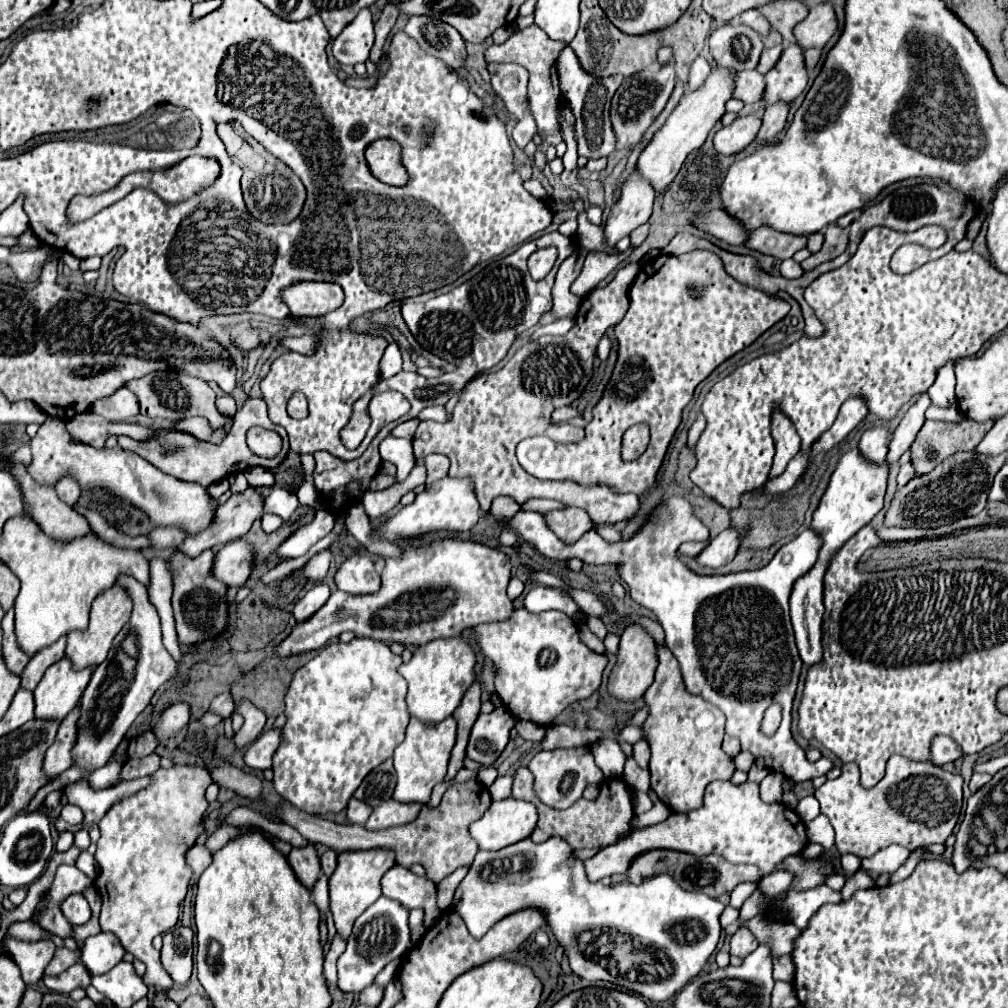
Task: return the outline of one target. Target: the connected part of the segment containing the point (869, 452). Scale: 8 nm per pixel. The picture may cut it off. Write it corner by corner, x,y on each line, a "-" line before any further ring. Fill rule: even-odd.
868,428
860,440
860,452
868,460
882,464
888,454
888,444
890,444
888,436
890,436
888,428

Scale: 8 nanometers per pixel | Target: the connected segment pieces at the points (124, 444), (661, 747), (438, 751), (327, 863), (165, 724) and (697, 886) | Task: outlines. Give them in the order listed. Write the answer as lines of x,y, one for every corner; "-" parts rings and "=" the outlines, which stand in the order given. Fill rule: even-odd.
248,398
242,404
242,408
238,408
234,424
232,424
232,432
222,440
222,444
210,444
210,442
196,440
184,432
164,430
158,438
154,438
150,442
136,442
128,436
120,436
118,446
124,450
130,450
130,452
140,452
140,456
144,456
144,460
148,460
150,464
156,464
156,468
160,468
164,474
176,476
178,480
184,480
184,482
196,482
202,486
210,486
214,480
220,480
220,478
236,474
236,472
246,472
246,468
254,468
254,466
274,470
280,466
280,462
286,458
286,452
290,450
286,431
270,422
268,410
266,410
266,404
262,398
-
252,426
262,426
262,428
268,428
268,430
280,434
282,450
274,458
260,458
260,456
250,452
250,448
246,446
246,432
=
666,646
658,648
658,668
652,686
646,690
644,700
650,708
650,718
644,724
646,740
650,744
650,782
656,796
672,812
688,812
700,808
704,802
704,790
712,780
730,780
734,774
734,762
720,748
724,738
724,714
700,696
692,696
682,680
676,658
-
702,712
710,712
712,724
704,730
696,728
696,718
=
448,716
440,724
420,724
420,720
410,720
404,742
394,750
394,768
398,774
398,784
394,790
394,800
398,802
428,802
432,788
444,780
448,758
456,740
456,720
=
326,850
324,854
322,854
322,858
320,858
320,862
322,862
322,872
330,878
332,876
332,872
336,870
336,858
338,858
338,852
336,850
=
174,704
172,708
168,708
162,714
162,720
160,720
158,730
156,730
156,738
162,740
162,738
176,736
188,724
188,718
190,718
188,704
=
652,850
646,852
642,856
638,856
630,870
628,870
628,880
632,884
642,884
646,878
658,876
658,874
670,874
682,888
690,890
690,892
704,892
712,898
720,898
726,892
732,892
738,884
742,882
760,882
764,878
764,874
756,868
756,866
736,866
736,864
728,864
728,860
720,858
716,854
710,856
692,856
692,854
684,854
684,852
668,852
668,850

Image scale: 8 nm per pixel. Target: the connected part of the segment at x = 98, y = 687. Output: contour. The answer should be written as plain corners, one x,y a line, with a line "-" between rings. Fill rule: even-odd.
120,576
118,582
130,592
134,602
130,622
118,632
108,658
96,666
92,680
82,696
82,716
78,720
78,740
72,750
74,766
96,770
106,766
114,750
134,724
136,716
148,706
154,692
168,680
178,676
178,666
162,644
160,618
148,600
148,588
130,576

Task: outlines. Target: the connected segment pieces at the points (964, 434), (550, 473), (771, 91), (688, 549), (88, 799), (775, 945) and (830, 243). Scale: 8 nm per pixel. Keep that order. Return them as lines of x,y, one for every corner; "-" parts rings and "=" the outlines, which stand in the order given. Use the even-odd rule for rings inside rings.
968,418
958,424
926,420
912,444
912,464
916,474
932,472
936,464
960,450
974,450
992,424
992,420
988,420
988,424
976,424
=
694,250
682,256
662,254
654,258
636,276
630,288
630,310
624,316
624,320
616,324
614,328
618,344
620,344
618,362
606,386
604,398
594,408
594,418
584,430
586,432
584,440
570,442
570,444
557,444
544,436
528,438
518,444
518,450
516,450
518,462
528,474
540,480
574,480
582,486
606,484
610,488
616,488
616,492
632,492
636,496
648,492
656,482
656,474
662,464
662,458
682,420
684,406
692,400
694,388
726,358
750,346
758,336
762,336
768,328
772,328
778,320
782,320
788,314
788,310
790,310
788,302
780,298
772,298
766,292
746,286
734,280
730,274
726,274
722,260
712,252
-
690,286
698,286
706,290
706,294
702,298
694,298
690,296
-
638,422
644,422
650,426
648,448
634,462
624,462
620,458
622,434
626,432
628,426
=
790,44
778,64
764,76
766,78
766,106
776,102
794,102
798,98
806,84
808,84
808,72
804,64
804,50
798,44
=
684,542
680,546
680,554
684,554
684,556
698,556
706,548
706,544
708,542
=
152,776
132,780
132,782
122,782
108,790
92,790
88,786
88,780
80,780
76,784
66,786
64,794
66,794
68,802
72,802
84,810
84,824
94,824
94,822
100,822
100,818
104,816
104,810
110,808
110,804
114,804
114,800
118,802
120,798
134,794
136,790
150,784
150,780
152,780
=
756,916
750,922
746,922
746,928
754,932
760,944
770,946
774,956
790,954
792,952
792,940
800,934
800,930
790,922
768,922
764,916
=
830,224
824,228
824,246
818,254
812,254
808,260
802,262
802,268
806,272
814,270
820,262
830,262
838,258
842,252
846,252
848,246
848,230
840,228
838,224

